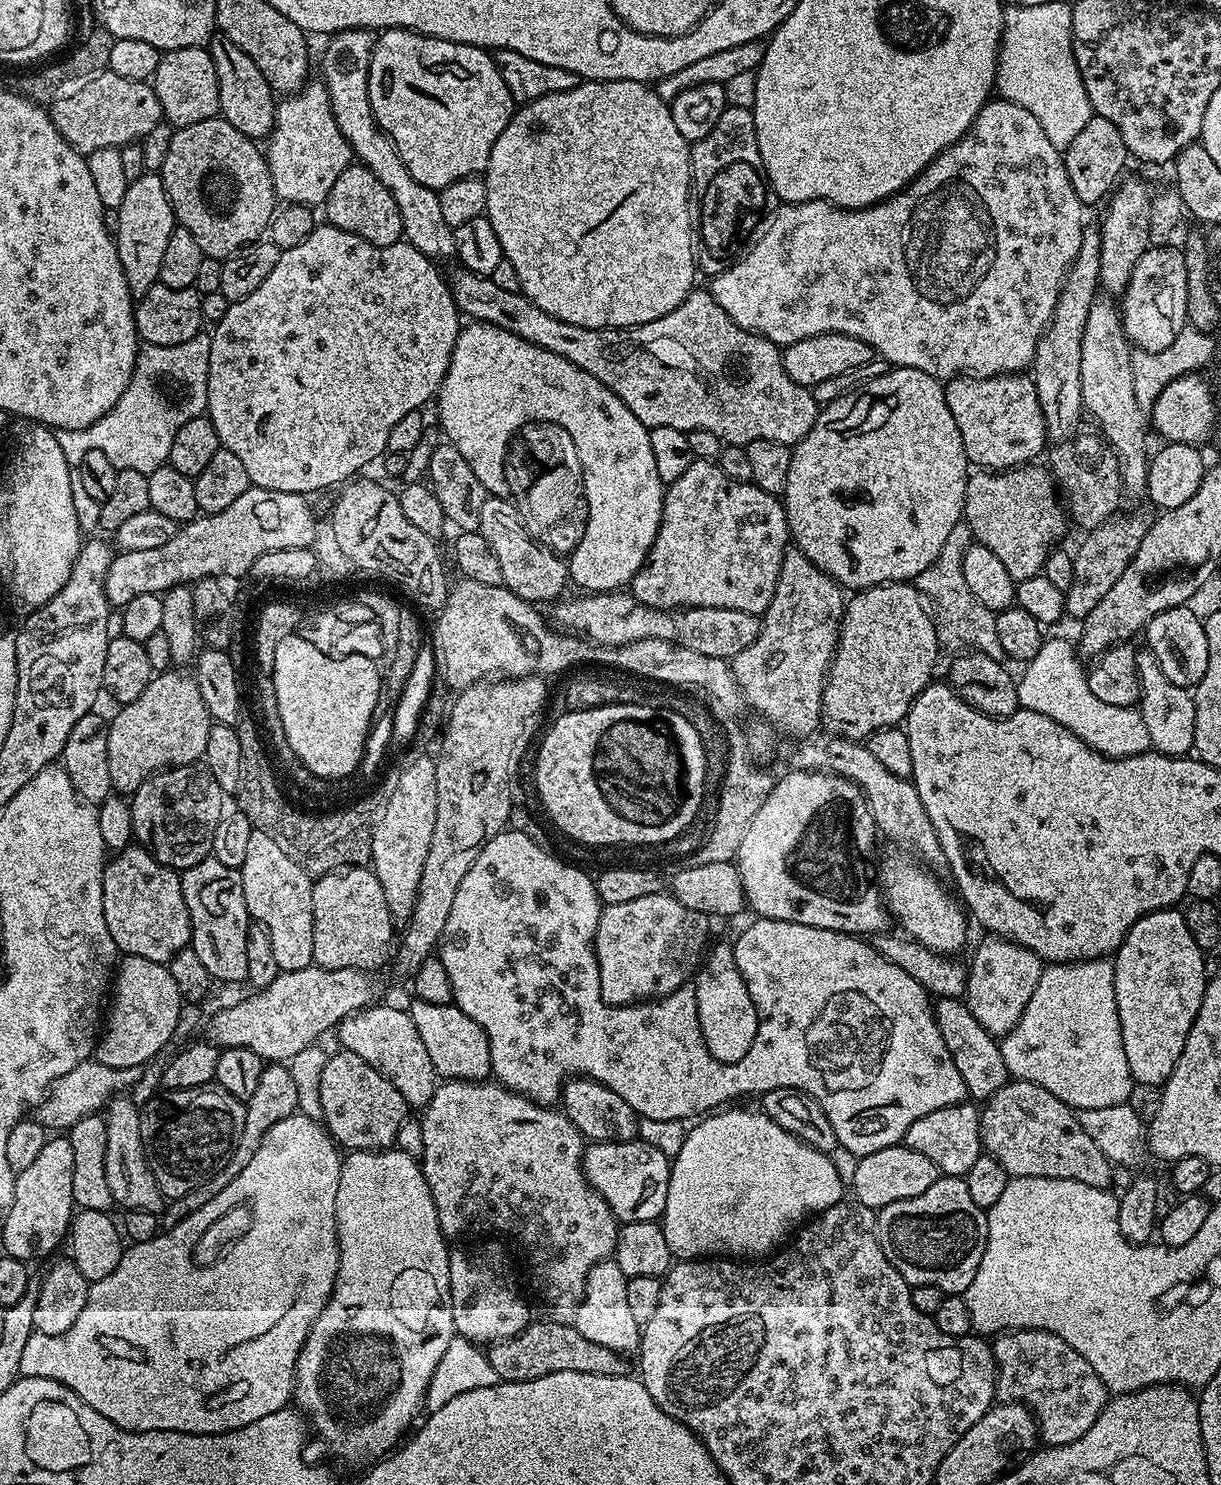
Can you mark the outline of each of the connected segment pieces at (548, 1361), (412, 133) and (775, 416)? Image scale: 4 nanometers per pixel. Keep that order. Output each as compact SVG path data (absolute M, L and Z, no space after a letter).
M529 1323L528 1327L514 1338L502 1340L487 1349L490 1366L498 1370L501 1381L509 1384L530 1382L534 1378L546 1378L546 1374L558 1374L562 1370L574 1370L578 1374L629 1375L627 1355L606 1350L606 1346L590 1342L590 1338L582 1338L580 1331L572 1324L547 1323Z
M386 28L375 37L372 57L370 58L368 93L370 94L370 110L374 110L376 124L392 140L392 145L398 150L406 170L410 170L410 174L414 174L414 178L418 182L422 182L422 186L437 190L450 186L450 182L458 182L467 176L480 176L487 172L490 150L494 150L494 142L498 142L498 134L502 134L502 130L506 130L513 112L518 107L506 86L506 82L502 82L502 74L498 74L498 66L491 51L462 42L450 42L442 38L424 36L420 32L410 31L409 28Z
M463 266L457 267L457 269L457 272L450 276L450 287L454 302L465 317L472 316L468 318L482 324L494 324L504 330L510 330L512 334L518 334L523 340L542 346L546 350L550 350L554 354L574 362L574 366L586 370L586 374L594 374L594 378L598 378L598 382L602 382L607 386L649 429L657 428L658 426L674 426L674 430L682 430L689 433L702 428L711 432L711 434L720 436L725 445L738 444L747 446L747 444L755 440L769 440L770 442L782 442L783 444L794 446L802 438L806 438L806 434L810 434L810 430L814 426L818 406L812 397L812 389L798 386L798 382L794 382L794 378L790 378L790 374L786 374L786 370L782 366L781 349L775 342L767 340L765 336L758 336L754 332L748 332L742 326L738 326L734 322L734 318L730 318L730 314L726 314L726 310L722 310L722 306L718 306L718 302L712 297L711 291L704 290L704 292L700 292L700 290L694 290L679 306L674 310L670 310L670 314L666 314L654 322L640 324L637 328L587 328L586 326L574 326L570 322L562 322L558 318L546 314L546 310L538 310L538 306L534 306L534 302L530 302L530 298L526 298L521 291L501 290L493 282L491 276L480 276L477 272L472 272L469 268Z

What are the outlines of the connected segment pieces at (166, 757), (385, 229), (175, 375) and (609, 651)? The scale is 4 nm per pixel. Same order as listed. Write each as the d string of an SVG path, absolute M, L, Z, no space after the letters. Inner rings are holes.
M164 670L153 675L152 681L134 698L134 702L123 705L113 720L107 725L108 737L108 770L113 789L120 794L131 794L142 786L142 782L155 772L163 772L166 768L181 764L195 765L203 757L206 750L206 738L213 726L213 719L208 715L206 702L202 702L202 694L198 692L195 675L183 676L180 670Z
M353 162L342 174L338 174L338 182L330 190L327 200L322 205L327 223L336 228L346 230L374 246L390 246L401 243L404 235L402 214L398 212L398 202L394 202L394 194L374 178L374 174L363 164Z
M201 334L190 338L190 342L178 342L178 346L154 346L144 344L136 354L136 369L132 372L132 380L128 383L128 389L118 398L116 405L109 412L102 414L98 422L86 426L82 430L59 430L56 432L58 446L62 448L62 454L66 454L66 462L70 466L79 466L86 450L102 450L106 458L118 470L138 470L145 474L165 467L170 454L170 442L174 442L174 434L188 417L197 411L196 404L203 405L208 398L208 367L210 366L210 342L211 335ZM156 380L173 380L176 384L185 384L188 387L188 396L192 400L184 400L175 408L172 404L167 404L160 397L160 392L156 389Z
M465 579L459 583L451 585L448 600L439 609L434 640L436 658L442 665L442 680L444 676L445 682L455 690L496 677L549 678L555 672L564 672L583 660L597 660L600 664L613 664L629 672L632 675L629 677L644 682L691 690L704 701L714 719L724 716L724 712L741 712L740 700L744 696L727 660L710 658L710 654L698 654L698 650L658 638L631 640L619 646L601 646L564 630L555 632L544 621L543 614L536 609L539 607L533 601L518 598L518 594L503 584L485 586L482 582Z

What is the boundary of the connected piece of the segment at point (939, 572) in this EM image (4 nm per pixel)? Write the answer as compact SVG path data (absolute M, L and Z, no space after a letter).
M961 522L958 526L954 526L954 530L950 530L950 538L946 538L946 546L942 546L938 558L929 568L922 570L922 574L916 576L914 583L932 617L936 640L939 642L941 649L948 651L949 648L952 654L960 654L965 650L968 652L981 652L990 658L1003 661L1005 654L1002 650L1002 642L998 642L996 613L986 606L982 606L982 602L978 602L978 598L974 598L974 594L970 594L970 586L966 586L966 578L962 575L962 558L965 550L973 542L972 532L966 523Z

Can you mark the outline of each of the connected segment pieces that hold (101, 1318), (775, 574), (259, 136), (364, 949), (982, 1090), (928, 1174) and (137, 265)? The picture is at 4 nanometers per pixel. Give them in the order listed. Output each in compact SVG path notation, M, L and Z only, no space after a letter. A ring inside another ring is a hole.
M293 1114L282 1118L282 1122L274 1122L274 1126L270 1126L270 1130L266 1130L266 1138L262 1138L262 1146L258 1146L258 1151L254 1154L254 1158L250 1158L250 1162L242 1169L242 1174L238 1174L238 1178L234 1178L234 1182L230 1182L230 1186L226 1186L226 1190L222 1190L219 1194L214 1194L214 1198L210 1198L210 1202L206 1202L206 1206L194 1210L194 1214L190 1214L186 1218L182 1218L182 1222L178 1222L167 1230L161 1231L152 1239L142 1242L141 1244L132 1244L123 1249L123 1256L120 1265L113 1270L112 1274L106 1275L101 1281L94 1281L88 1285L88 1297L86 1298L86 1306L82 1306L82 1314L78 1314L78 1322L74 1322L74 1326L70 1326L70 1330L66 1330L62 1334L54 1334L47 1336L41 1332L33 1331L30 1342L26 1342L26 1346L22 1349L22 1366L20 1367L21 1376L29 1376L30 1378L50 1378L54 1382L62 1382L70 1390L74 1390L74 1394L78 1394L78 1398L82 1398L82 1402L86 1402L86 1406L94 1406L94 1410L98 1410L98 1414L102 1414L102 1418L110 1418L110 1422L114 1422L120 1428L124 1428L127 1432L189 1432L195 1436L216 1436L219 1432L233 1432L242 1426L250 1426L250 1422L258 1422L258 1418L266 1418L266 1414L274 1414L278 1410L289 1407L290 1401L294 1396L296 1387L296 1359L300 1353L296 1348L292 1348L292 1352L288 1352L288 1366L286 1366L286 1378L280 1376L280 1372L276 1372L276 1376L272 1376L274 1386L269 1386L267 1380L265 1384L236 1384L236 1378L244 1378L244 1370L242 1368L216 1368L214 1364L222 1362L224 1358L230 1356L230 1352L238 1350L240 1346L246 1346L250 1342L256 1342L258 1338L266 1336L274 1326L278 1326L278 1318L282 1322L282 1318L286 1318L286 1314L298 1304L302 1286L304 1286L304 1278L324 1278L326 1276L326 1268L334 1268L334 1264L340 1264L340 1239L336 1237L336 1203L338 1202L338 1178L340 1177L340 1165L342 1163L342 1152L335 1140L328 1134L327 1128L319 1120L311 1120L299 1114ZM238 1202L248 1204L246 1208L246 1218L228 1218L224 1216L226 1210L230 1206L236 1206ZM152 1346L154 1350L158 1346L192 1346L192 1358L196 1358L198 1362L210 1364L212 1372L206 1372L206 1380L204 1382L208 1386L208 1390L212 1392L210 1396L204 1399L204 1402L194 1402L194 1404L168 1404L168 1406L152 1406L152 1404L140 1404L134 1398L134 1382L138 1382L138 1362L136 1360L144 1360L144 1348ZM276 1388L284 1388L284 1397L288 1400L280 1400L280 1396L274 1394Z
M695 459L690 466L690 470L686 470L686 474L682 474L682 478L678 478L674 483L667 485L658 534L648 551L648 557L644 560L644 564L636 572L634 579L632 579L630 592L640 604L665 610L725 608L726 610L742 610L743 612L762 614L767 610L774 598L774 590L778 586L784 553L788 551L789 547L788 515L784 512L783 503L777 497L771 496L766 490L762 490L756 484L751 482L743 484L734 478L730 478L720 469L719 463L713 462L711 459Z
M221 32L215 33L209 40L208 49L214 62L214 72L218 77L220 116L226 122L230 122L230 126L243 128L251 140L263 141L272 133L276 117L278 100L272 88L254 60Z
M349 866L319 877L312 885L312 913L314 914L315 967L330 970L357 968L367 972L376 970L387 956L389 959L394 948L394 936L392 940L394 921L390 914L390 906L386 906L386 894L382 894L382 882L378 882L371 867Z
M939 997L933 1003L933 1012L942 1040L954 1060L954 1066L962 1076L968 1096L974 1100L984 1100L992 1096L1010 1078L997 1039L974 1018L967 1003L959 997Z
M898 1143L886 1150L874 1150L874 1154L859 1157L858 1170L854 1170L854 1178L850 1181L850 1192L856 1195L853 1196L855 1203L879 1210L890 1206L890 1202L902 1202L902 1198L915 1198L923 1194L925 1190L930 1190L930 1186L934 1186L941 1175L940 1169L930 1162L930 1158Z
M145 171L129 183L126 198L122 198L118 212L118 230L114 233L118 262L122 264L122 274L126 276L128 288L133 297L146 295L158 283L162 270L162 258L170 243L170 234L178 226L178 221L170 198L164 189L164 180L159 174Z

